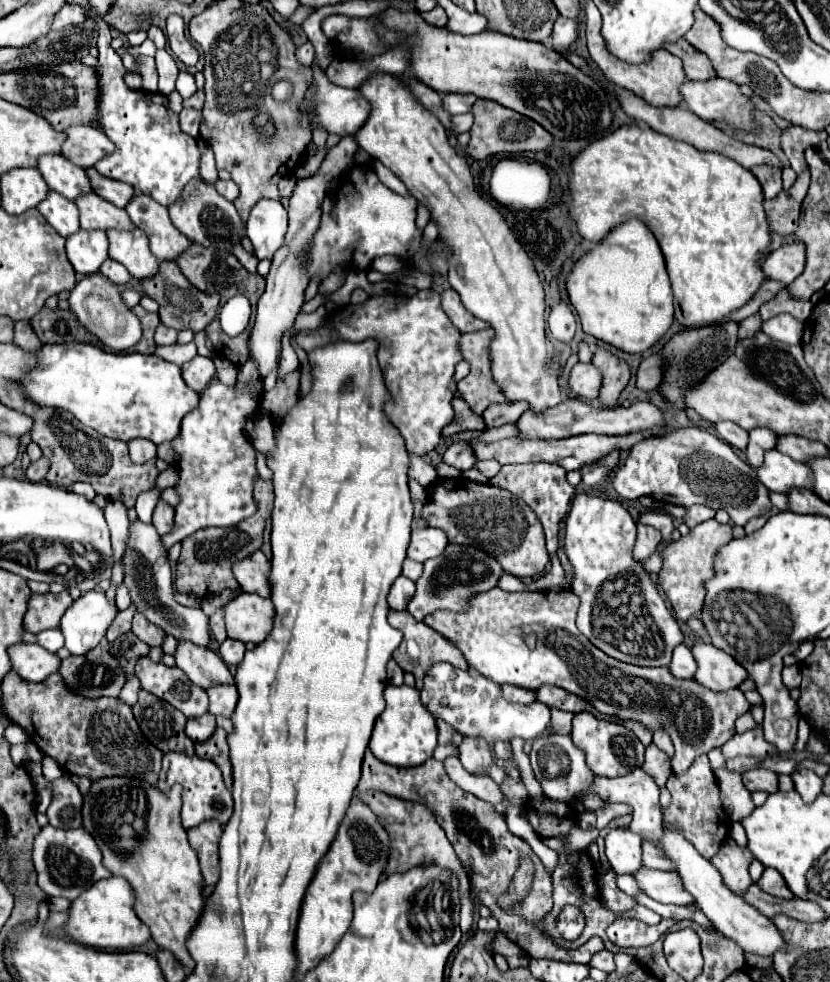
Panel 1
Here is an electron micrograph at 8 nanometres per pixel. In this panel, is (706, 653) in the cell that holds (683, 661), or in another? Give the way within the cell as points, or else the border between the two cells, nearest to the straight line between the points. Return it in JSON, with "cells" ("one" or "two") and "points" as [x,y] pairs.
{"cells":"two","points":[[690,646],[691,654],[693,655],[695,662],[697,663],[697,669],[694,675],[694,679]]}

